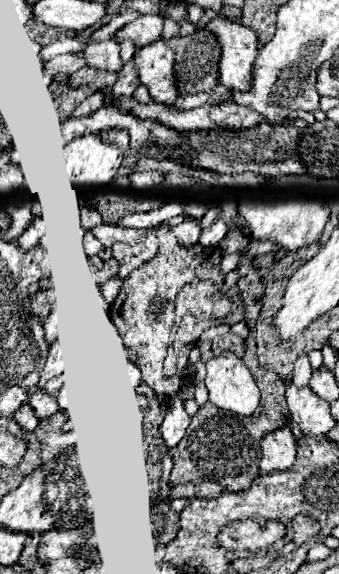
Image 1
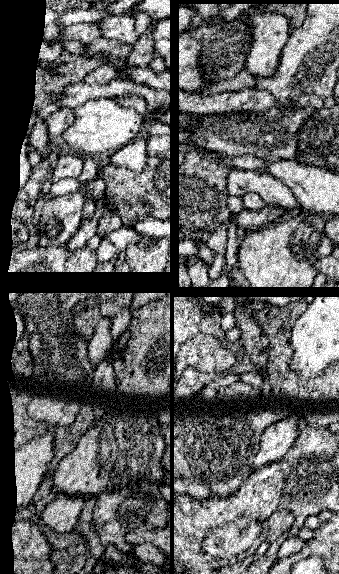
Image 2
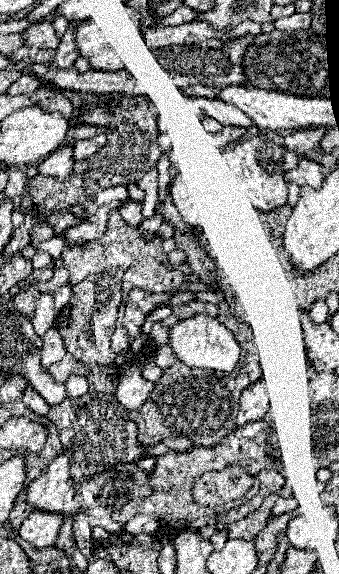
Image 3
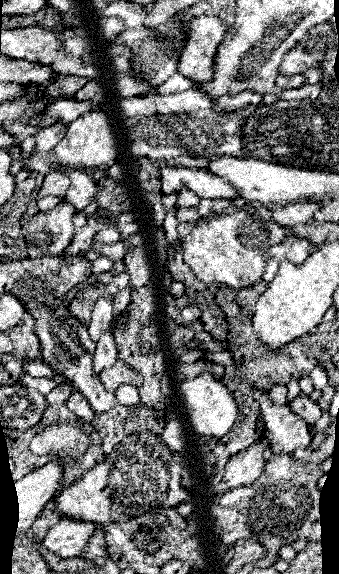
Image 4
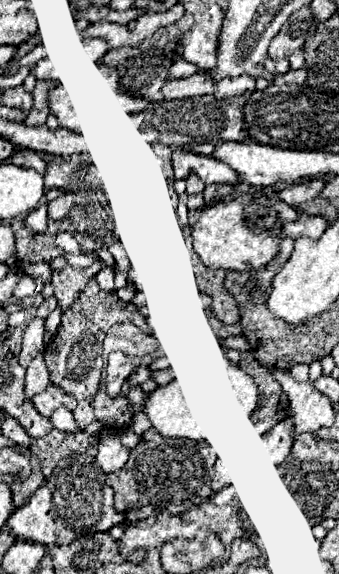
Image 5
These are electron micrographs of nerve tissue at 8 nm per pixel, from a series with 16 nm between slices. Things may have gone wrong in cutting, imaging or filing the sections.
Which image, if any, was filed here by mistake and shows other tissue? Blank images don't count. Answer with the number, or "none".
none

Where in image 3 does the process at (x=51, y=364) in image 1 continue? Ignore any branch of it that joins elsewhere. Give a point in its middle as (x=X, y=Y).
(x=54, y=350)

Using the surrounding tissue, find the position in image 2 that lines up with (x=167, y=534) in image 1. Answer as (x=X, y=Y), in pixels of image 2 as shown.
(x=157, y=519)

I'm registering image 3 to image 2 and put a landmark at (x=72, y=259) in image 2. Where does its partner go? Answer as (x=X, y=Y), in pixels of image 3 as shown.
(x=9, y=266)

